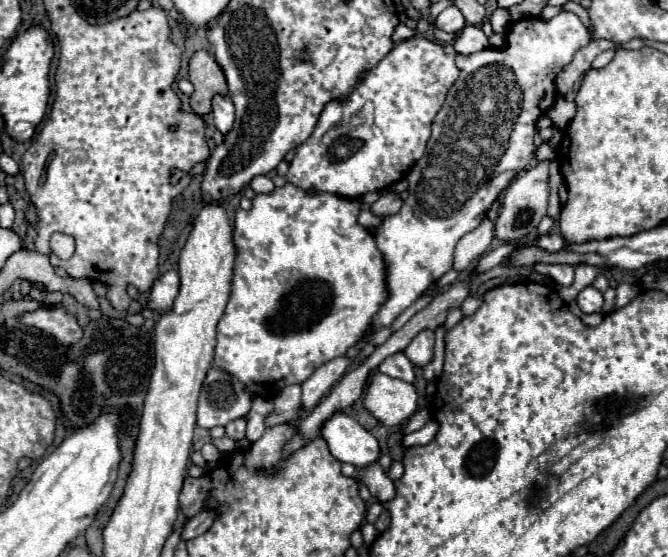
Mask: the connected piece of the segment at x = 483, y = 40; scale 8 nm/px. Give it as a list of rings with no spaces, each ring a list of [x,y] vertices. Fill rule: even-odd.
[[[466,25],[458,35],[456,35],[456,41],[454,41],[454,49],[458,53],[476,53],[476,51],[482,51],[490,47],[488,43],[488,37],[484,35],[484,31],[478,27],[478,25]]]

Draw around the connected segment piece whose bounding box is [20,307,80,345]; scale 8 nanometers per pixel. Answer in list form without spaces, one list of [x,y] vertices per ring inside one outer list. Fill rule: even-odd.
[[[62,307],[58,309],[38,309],[34,313],[24,313],[20,317],[24,323],[38,327],[40,331],[46,331],[48,335],[56,337],[58,343],[72,345],[80,339],[80,325],[74,317],[66,315]]]

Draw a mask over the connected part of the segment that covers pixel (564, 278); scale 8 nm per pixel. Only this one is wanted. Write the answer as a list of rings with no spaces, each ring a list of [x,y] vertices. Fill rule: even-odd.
[[[534,265],[532,273],[542,273],[550,275],[556,285],[572,285],[574,281],[574,267],[572,265]]]

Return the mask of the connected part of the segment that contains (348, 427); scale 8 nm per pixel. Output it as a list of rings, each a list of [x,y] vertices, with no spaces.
[[[342,411],[324,423],[322,439],[328,443],[332,455],[342,463],[366,467],[380,457],[378,441],[354,417]]]

